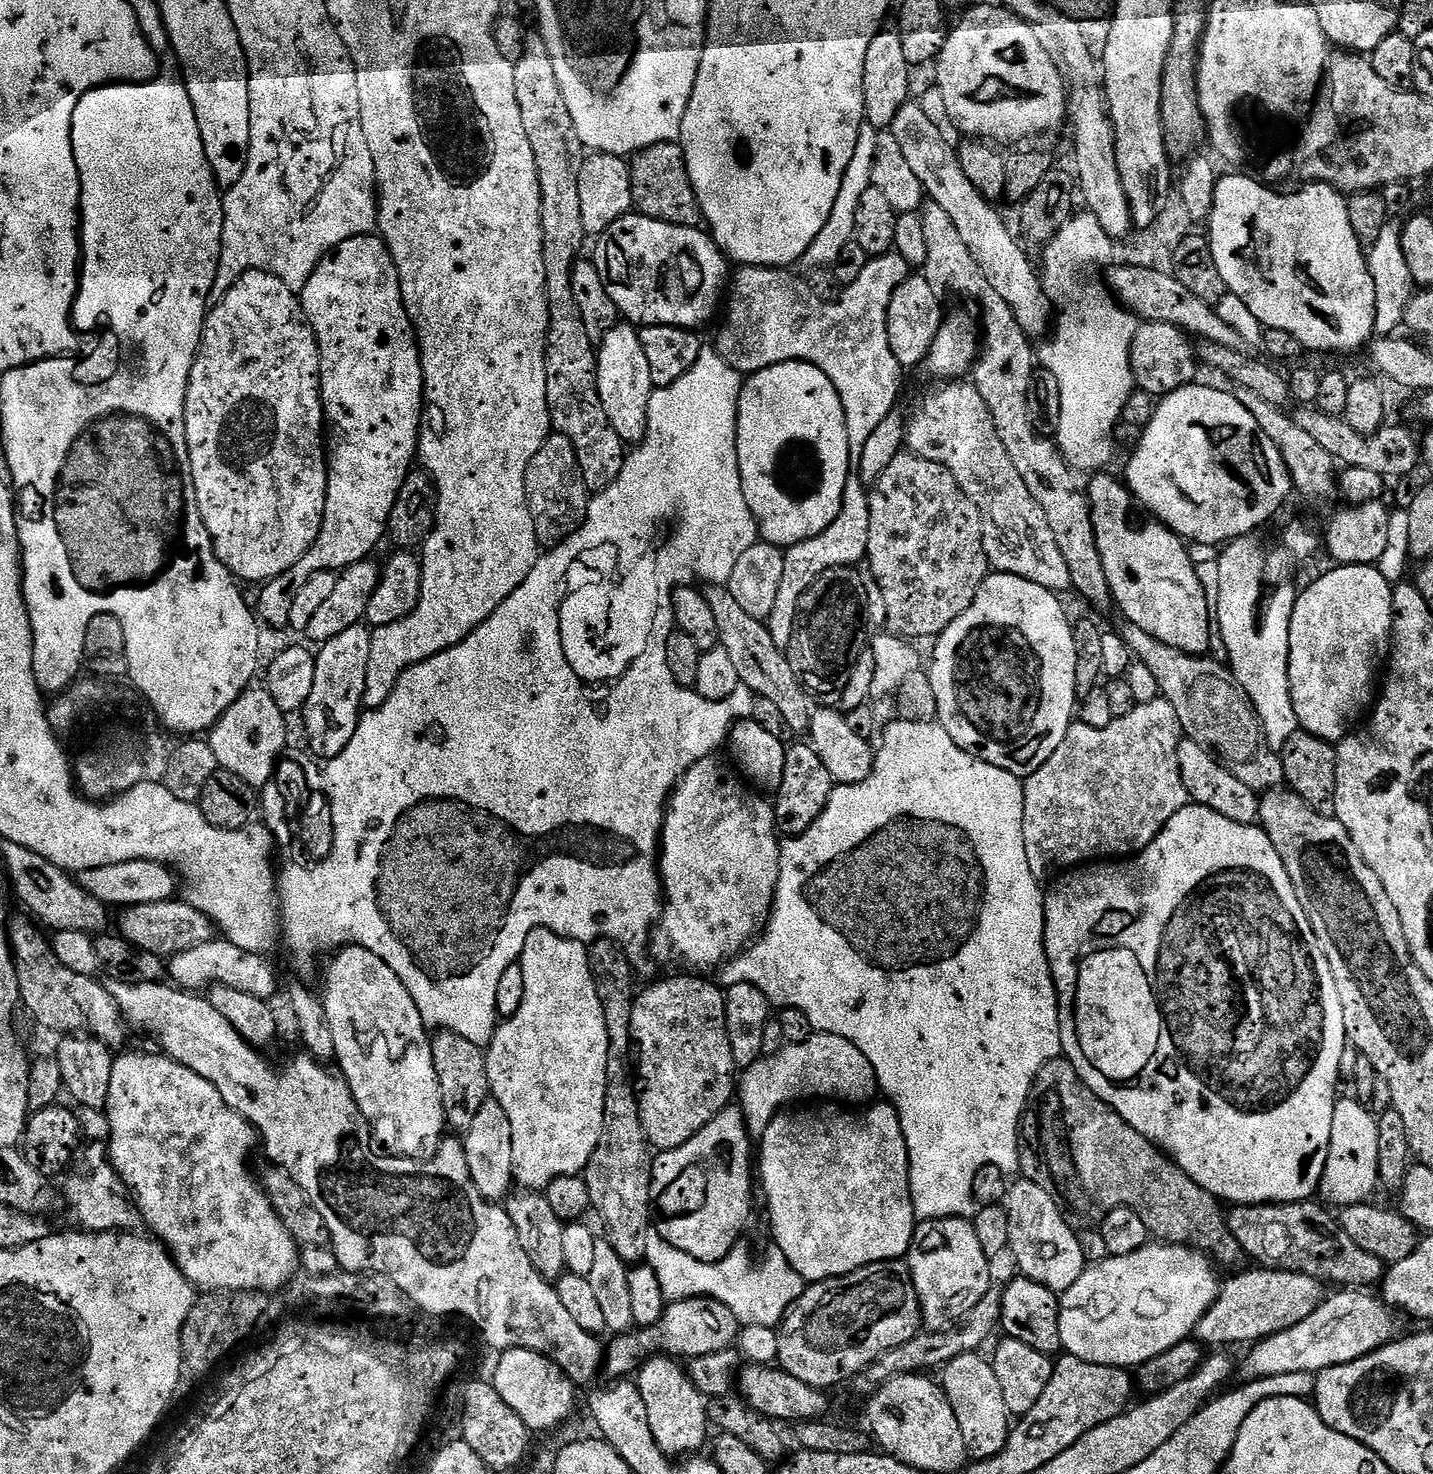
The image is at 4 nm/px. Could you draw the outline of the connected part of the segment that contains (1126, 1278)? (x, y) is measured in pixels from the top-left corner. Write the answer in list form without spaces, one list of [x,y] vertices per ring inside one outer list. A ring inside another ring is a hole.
[[[1184,1242],[1152,1243],[1156,1244],[1148,1244],[1125,1256],[1112,1256],[1093,1268],[1091,1265],[1069,1288],[1063,1289],[1058,1300],[1058,1344],[1061,1349],[1064,1347],[1067,1355],[1095,1364],[1112,1364],[1115,1368],[1132,1370],[1132,1367],[1143,1366],[1163,1352],[1169,1352],[1177,1342],[1185,1339],[1190,1327],[1200,1320],[1203,1311],[1214,1299],[1213,1289],[1208,1289],[1213,1261],[1203,1251]]]

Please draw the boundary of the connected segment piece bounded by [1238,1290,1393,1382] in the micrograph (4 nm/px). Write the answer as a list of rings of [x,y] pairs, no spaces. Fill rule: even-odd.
[[[1348,1290],[1352,1292],[1340,1292],[1333,1300],[1328,1300],[1324,1304],[1324,1312],[1320,1310],[1313,1311],[1312,1315],[1304,1321],[1302,1328],[1305,1332],[1300,1332],[1292,1341],[1286,1345],[1289,1333],[1287,1331],[1277,1332],[1274,1336],[1266,1336],[1263,1340],[1255,1341],[1251,1345],[1252,1353],[1244,1360],[1244,1365],[1239,1365],[1238,1372],[1245,1376],[1245,1381],[1256,1382],[1259,1376],[1274,1376],[1278,1372],[1288,1372],[1291,1368],[1297,1368],[1300,1372],[1319,1373],[1320,1369],[1328,1368],[1331,1364],[1341,1363],[1345,1358],[1355,1356],[1367,1356],[1381,1343],[1382,1338],[1388,1338],[1393,1335],[1392,1316],[1383,1299],[1367,1296],[1364,1290]]]

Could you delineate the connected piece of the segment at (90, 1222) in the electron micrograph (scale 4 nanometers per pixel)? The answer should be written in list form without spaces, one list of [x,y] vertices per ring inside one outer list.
[[[103,1143],[85,1147],[84,1165],[77,1176],[68,1180],[64,1188],[64,1196],[68,1199],[68,1216],[77,1229],[86,1232],[114,1232],[117,1230],[132,1230],[138,1224],[138,1212],[130,1199],[130,1193],[120,1181],[120,1175],[114,1170],[108,1158],[107,1147]]]

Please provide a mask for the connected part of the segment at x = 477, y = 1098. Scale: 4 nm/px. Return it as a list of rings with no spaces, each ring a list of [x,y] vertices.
[[[440,1030],[431,1037],[434,1070],[438,1074],[444,1119],[459,1130],[466,1130],[472,1121],[472,1115],[477,1112],[489,1095],[488,1061],[483,1047],[479,1048],[467,1035],[447,1030]]]

